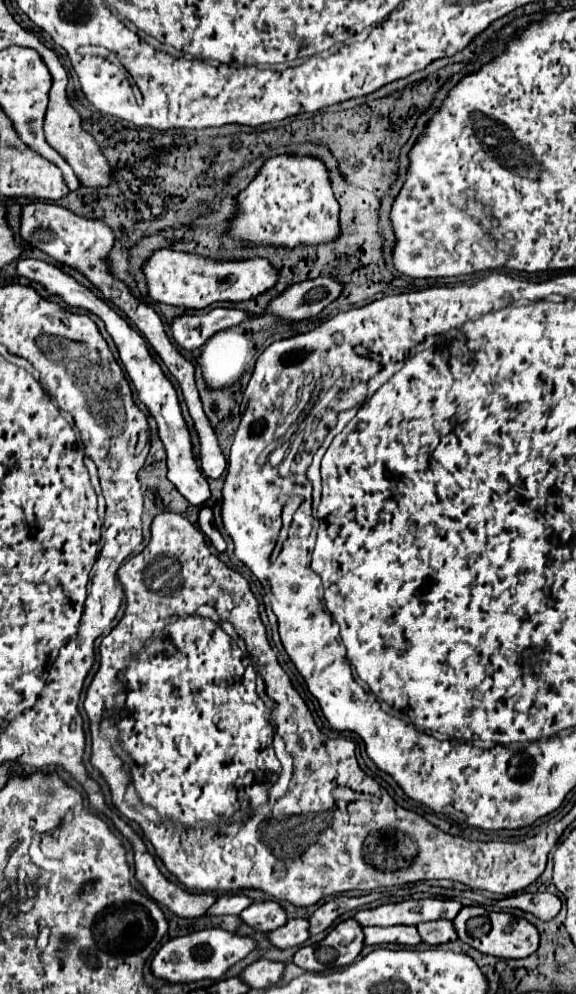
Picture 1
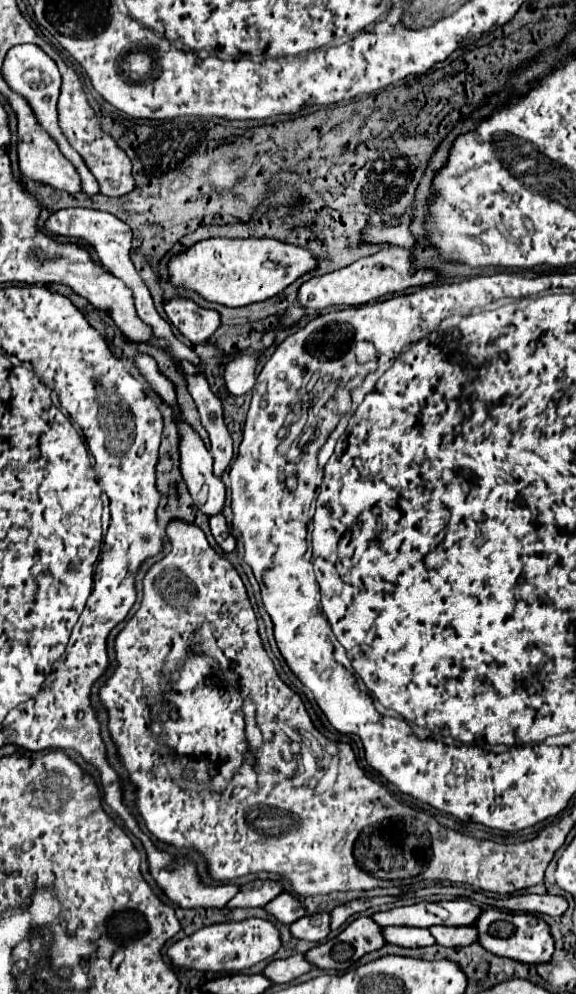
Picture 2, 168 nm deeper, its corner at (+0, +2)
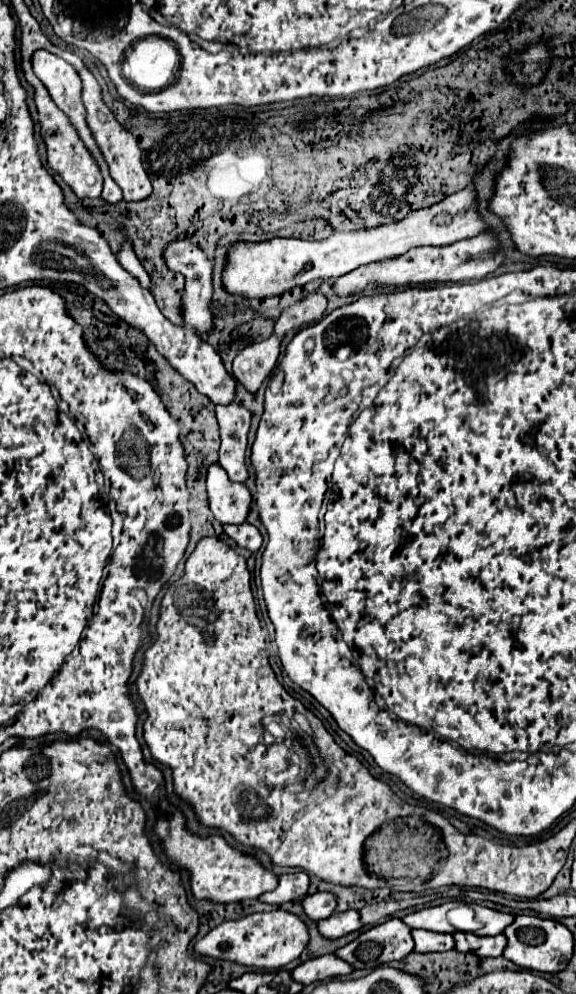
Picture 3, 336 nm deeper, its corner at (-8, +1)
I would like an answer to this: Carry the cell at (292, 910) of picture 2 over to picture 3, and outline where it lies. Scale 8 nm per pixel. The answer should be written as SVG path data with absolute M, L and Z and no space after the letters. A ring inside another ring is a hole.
M314 893L314 895L306 895L304 901L302 901L302 907L306 911L306 915L314 921L320 921L320 919L328 919L334 909L336 909L338 901L336 901L336 895L332 893Z

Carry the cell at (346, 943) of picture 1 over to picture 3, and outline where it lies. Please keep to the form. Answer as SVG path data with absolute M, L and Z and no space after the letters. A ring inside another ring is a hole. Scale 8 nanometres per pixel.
M392 917L386 923L364 931L358 939L338 949L336 955L356 969L374 969L390 961L400 961L410 951L414 951L410 927L406 927L402 919Z

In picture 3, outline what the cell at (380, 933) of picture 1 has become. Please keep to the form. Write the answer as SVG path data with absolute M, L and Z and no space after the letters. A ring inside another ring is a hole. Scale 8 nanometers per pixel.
M414 929L414 951L418 953L434 953L434 951L450 951L454 949L454 937L452 933L434 933L434 931L424 931L424 929Z

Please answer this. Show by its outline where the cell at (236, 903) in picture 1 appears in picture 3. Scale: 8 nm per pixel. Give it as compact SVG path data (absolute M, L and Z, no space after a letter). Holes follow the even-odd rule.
M304 871L292 873L292 875L282 875L278 887L270 893L264 893L260 899L266 903L274 903L274 905L280 905L286 901L296 901L308 893L308 887L310 887L310 877Z

